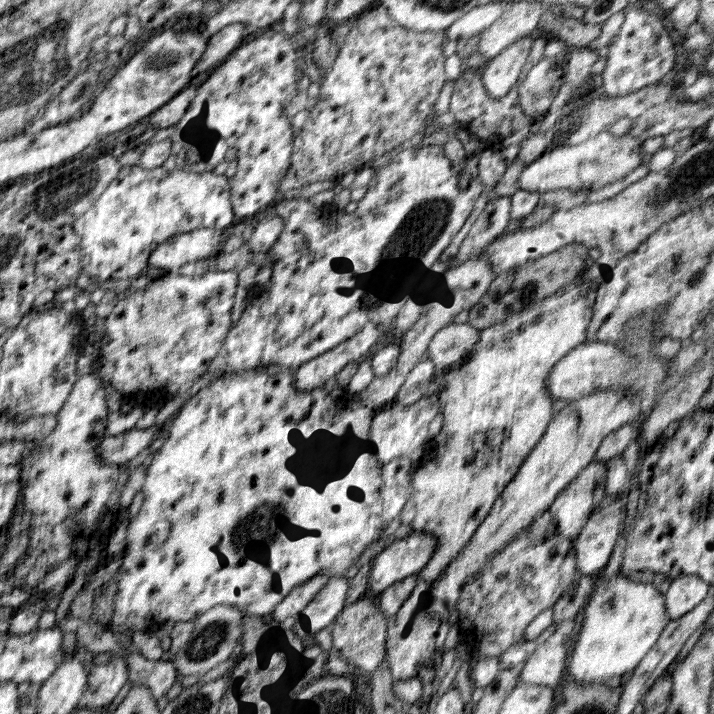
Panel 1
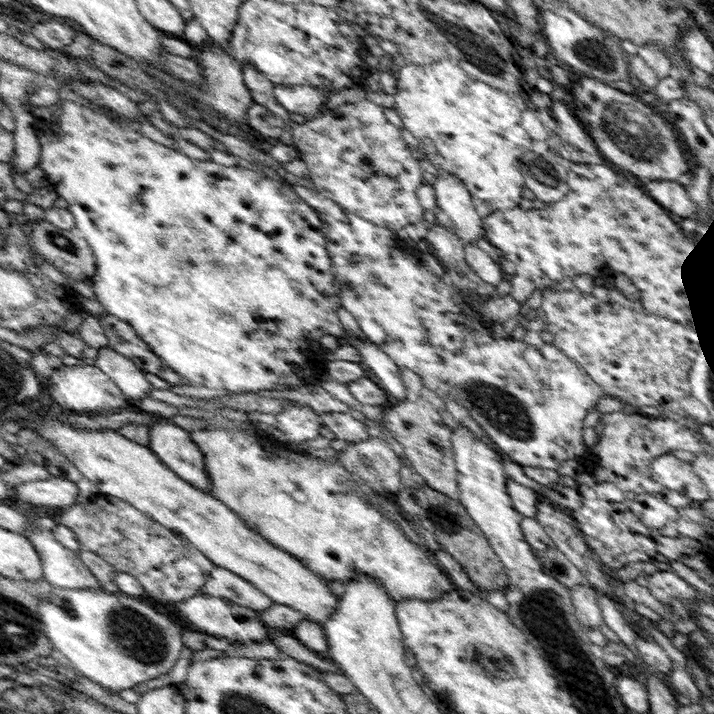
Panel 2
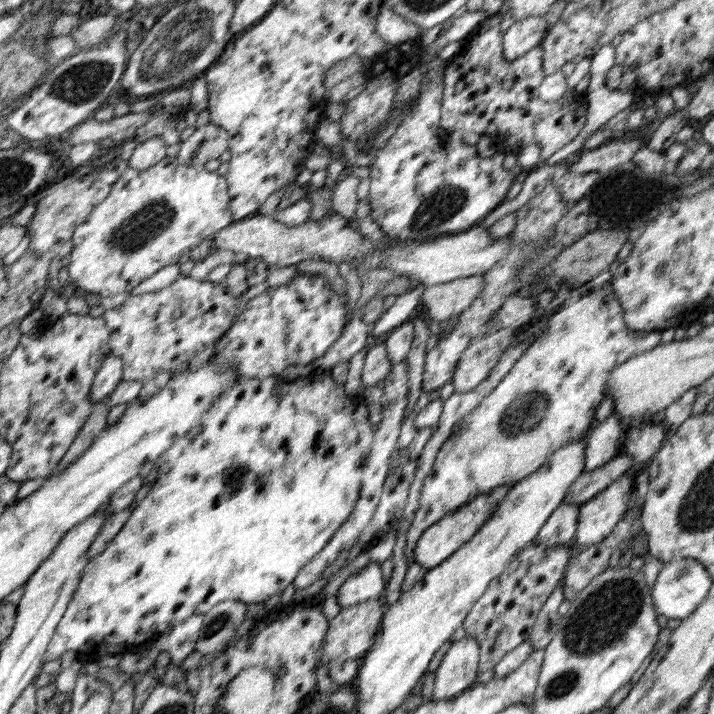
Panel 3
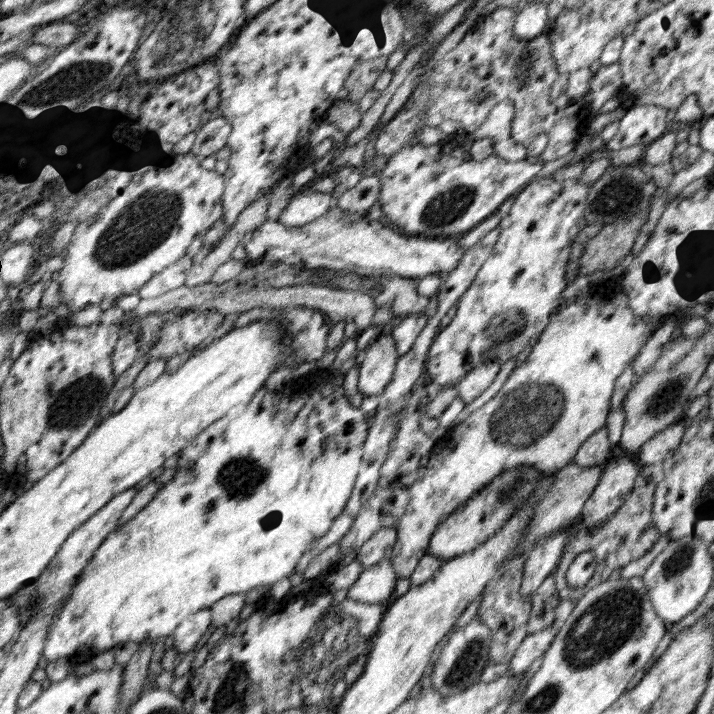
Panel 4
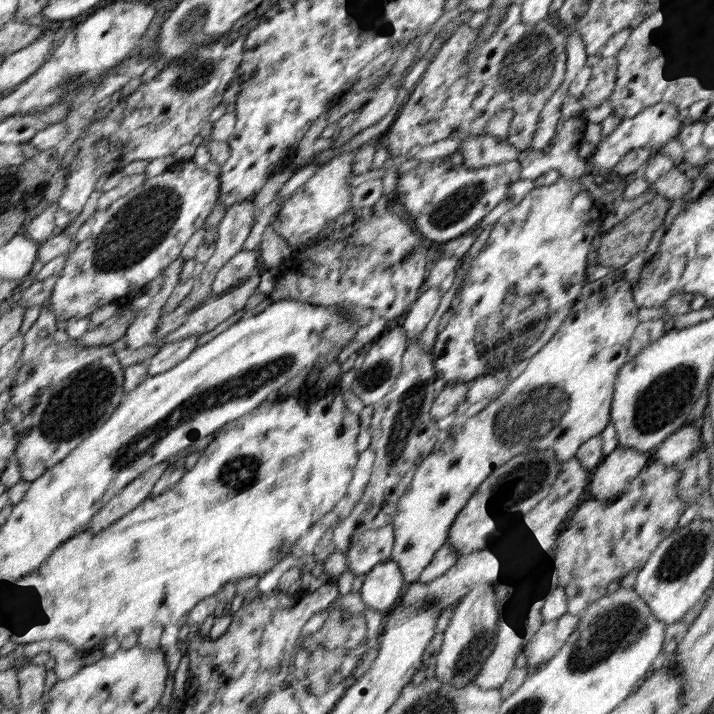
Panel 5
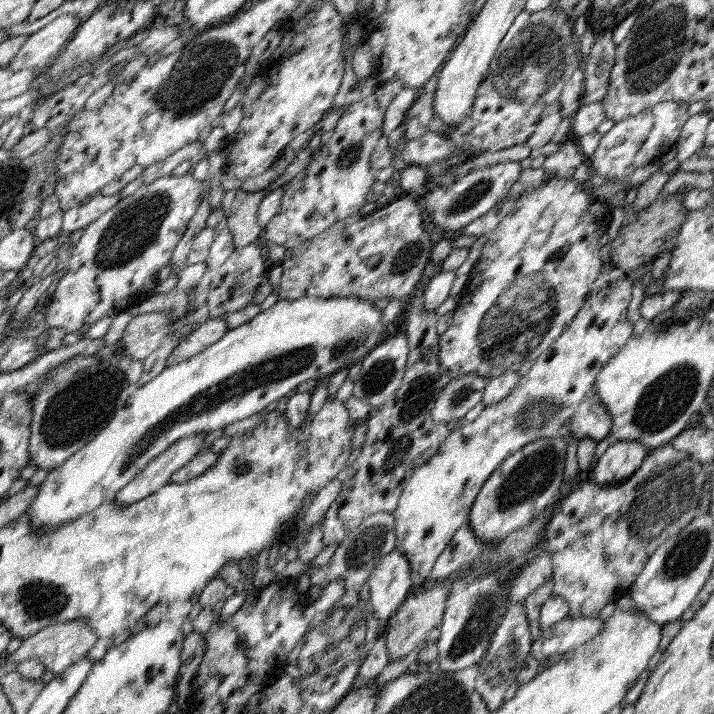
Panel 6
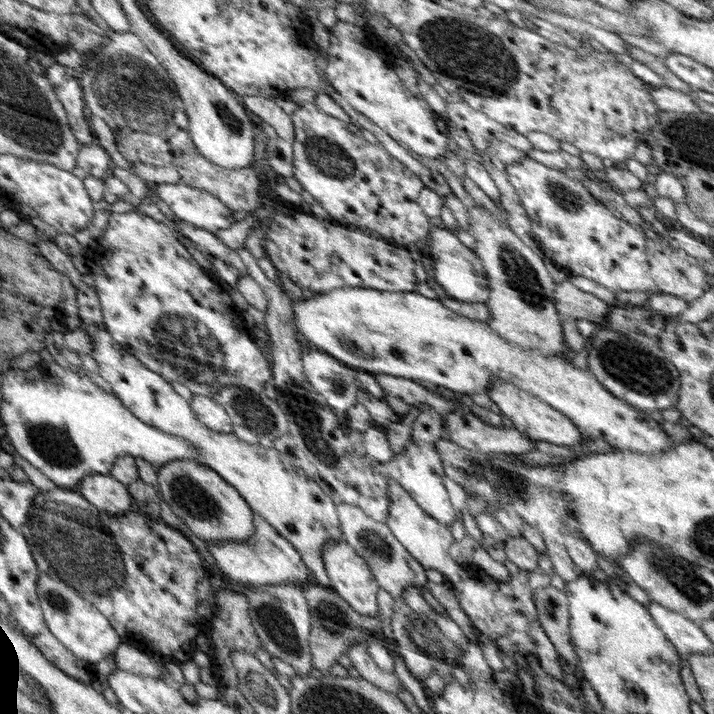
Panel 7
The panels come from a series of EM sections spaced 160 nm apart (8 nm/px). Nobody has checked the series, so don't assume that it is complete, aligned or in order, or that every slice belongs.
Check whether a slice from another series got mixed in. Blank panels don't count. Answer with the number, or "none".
none

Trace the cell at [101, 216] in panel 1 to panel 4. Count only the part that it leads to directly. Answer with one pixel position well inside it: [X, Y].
[148, 227]

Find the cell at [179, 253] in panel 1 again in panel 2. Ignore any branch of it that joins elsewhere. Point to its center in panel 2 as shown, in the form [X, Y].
[452, 198]

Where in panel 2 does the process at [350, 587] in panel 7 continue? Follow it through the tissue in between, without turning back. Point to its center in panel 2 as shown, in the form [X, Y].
[132, 381]

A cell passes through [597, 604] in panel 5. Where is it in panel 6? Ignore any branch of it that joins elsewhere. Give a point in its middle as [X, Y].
[548, 713]

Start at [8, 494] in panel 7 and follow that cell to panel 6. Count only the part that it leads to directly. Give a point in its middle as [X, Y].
[700, 444]

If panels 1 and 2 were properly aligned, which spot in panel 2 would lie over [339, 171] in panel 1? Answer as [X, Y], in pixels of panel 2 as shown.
[539, 317]

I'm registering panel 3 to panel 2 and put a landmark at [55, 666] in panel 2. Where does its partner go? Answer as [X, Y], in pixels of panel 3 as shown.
[627, 694]

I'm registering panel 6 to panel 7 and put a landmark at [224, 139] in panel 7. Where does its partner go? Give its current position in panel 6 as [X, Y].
[453, 121]

